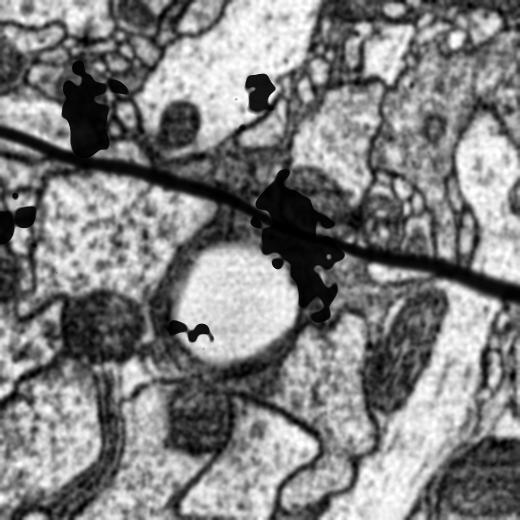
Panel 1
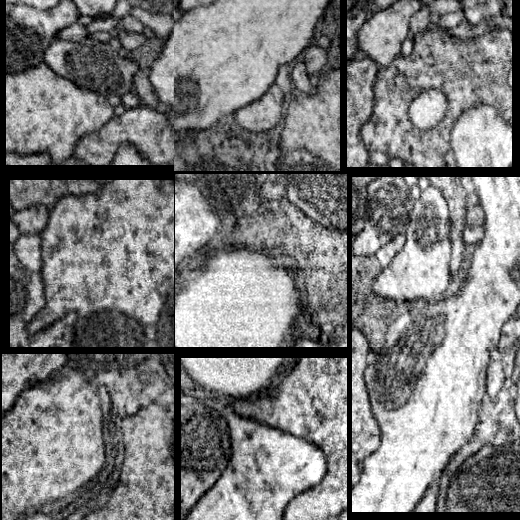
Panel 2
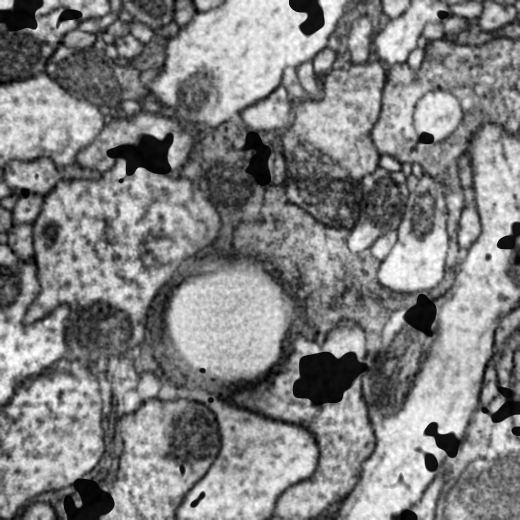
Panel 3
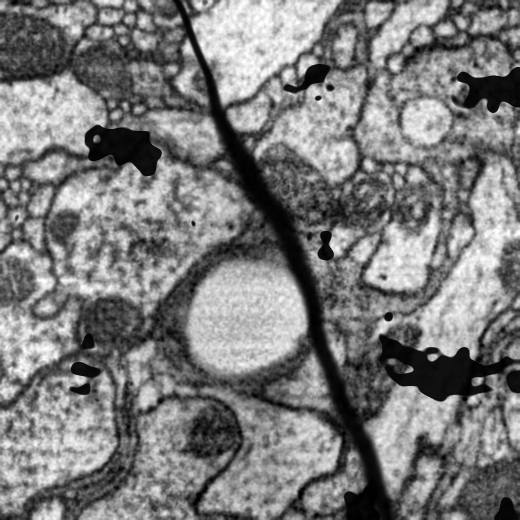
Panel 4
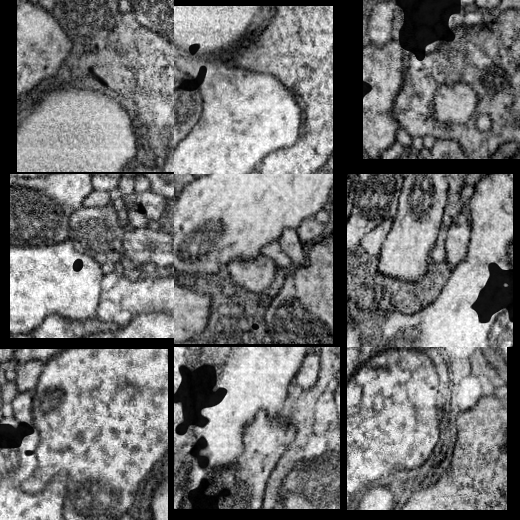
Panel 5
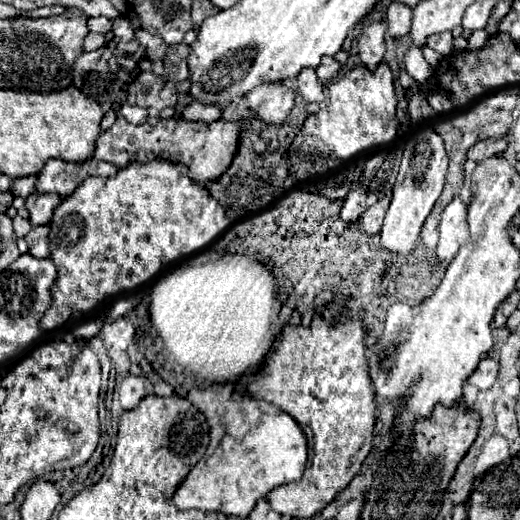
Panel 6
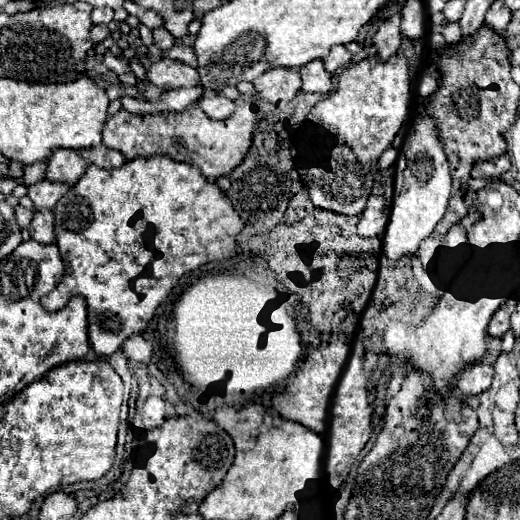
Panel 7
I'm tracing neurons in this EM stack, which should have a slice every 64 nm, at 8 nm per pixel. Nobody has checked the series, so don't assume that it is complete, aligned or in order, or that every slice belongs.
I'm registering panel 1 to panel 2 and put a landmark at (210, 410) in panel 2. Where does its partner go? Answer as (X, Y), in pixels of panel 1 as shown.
(206, 389)

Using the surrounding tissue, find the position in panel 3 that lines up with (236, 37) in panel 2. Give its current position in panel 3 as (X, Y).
(243, 40)

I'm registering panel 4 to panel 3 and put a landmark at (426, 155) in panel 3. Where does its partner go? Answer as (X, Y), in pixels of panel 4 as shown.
(414, 159)

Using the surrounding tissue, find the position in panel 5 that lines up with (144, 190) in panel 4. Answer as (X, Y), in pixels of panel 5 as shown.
(121, 371)

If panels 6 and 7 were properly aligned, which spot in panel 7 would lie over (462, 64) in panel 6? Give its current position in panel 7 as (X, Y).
(441, 52)

